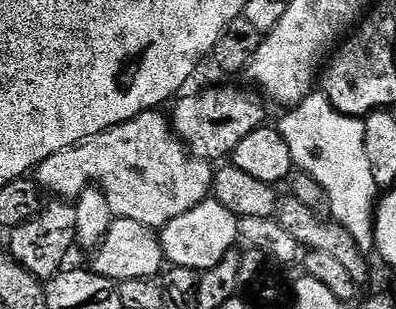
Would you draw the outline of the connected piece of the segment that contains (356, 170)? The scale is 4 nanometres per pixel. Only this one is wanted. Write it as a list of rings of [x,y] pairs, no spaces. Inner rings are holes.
[[[323,93],[307,95],[291,111],[292,135],[290,131],[288,144],[293,164],[322,185],[327,210],[332,210],[331,218],[344,226],[361,251],[371,252],[376,246],[374,212],[378,206],[378,188],[374,173],[370,173],[370,161],[366,161],[363,118],[334,109]]]

